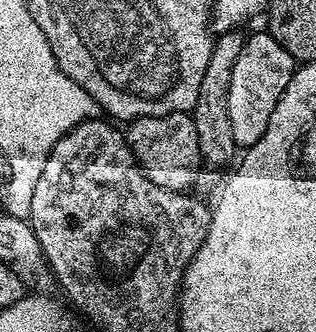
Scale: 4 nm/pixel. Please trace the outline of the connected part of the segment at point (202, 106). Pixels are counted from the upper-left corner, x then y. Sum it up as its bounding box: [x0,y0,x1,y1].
[192,29,243,167]

